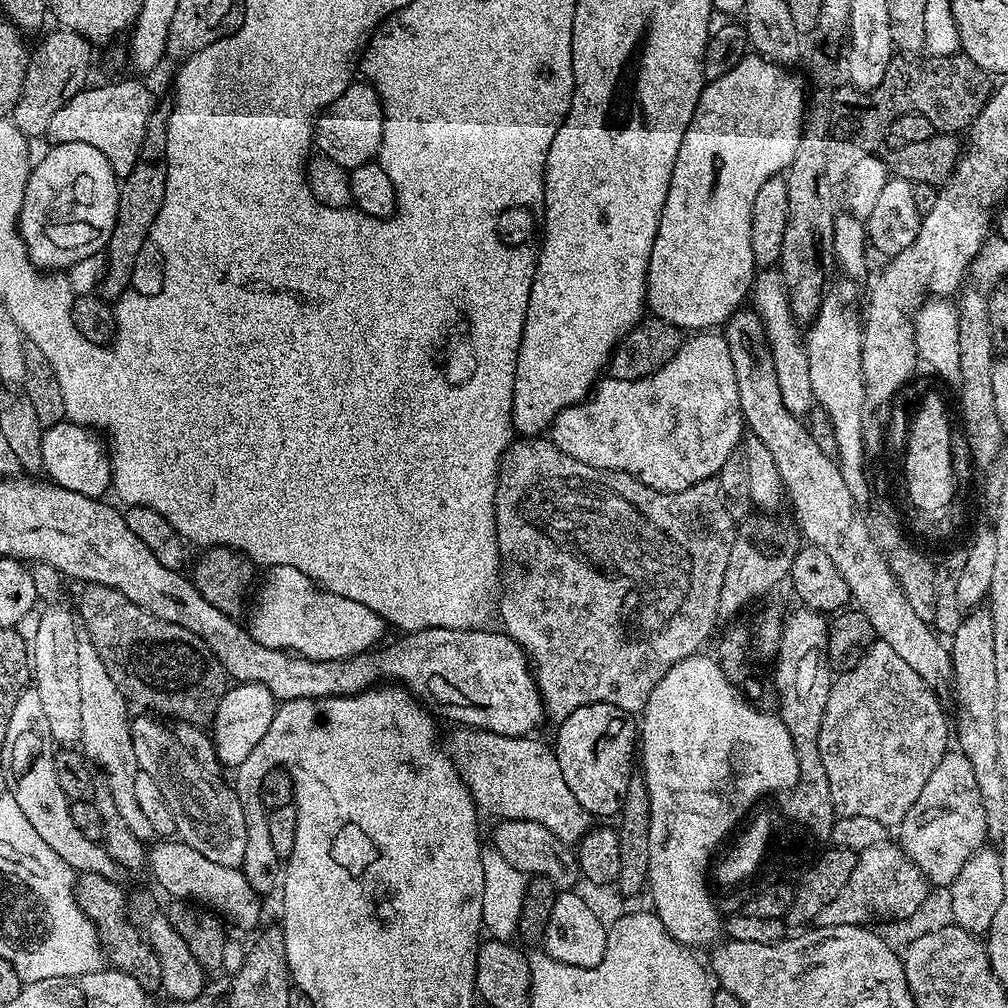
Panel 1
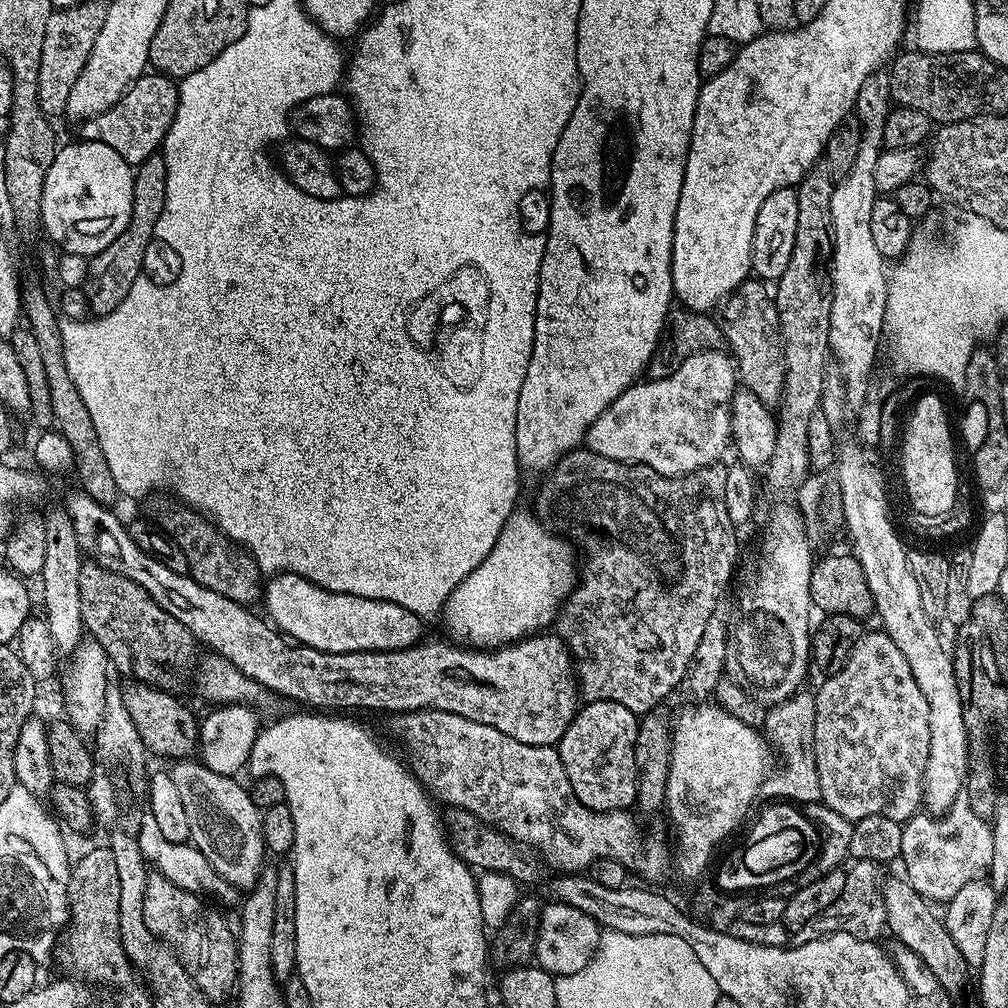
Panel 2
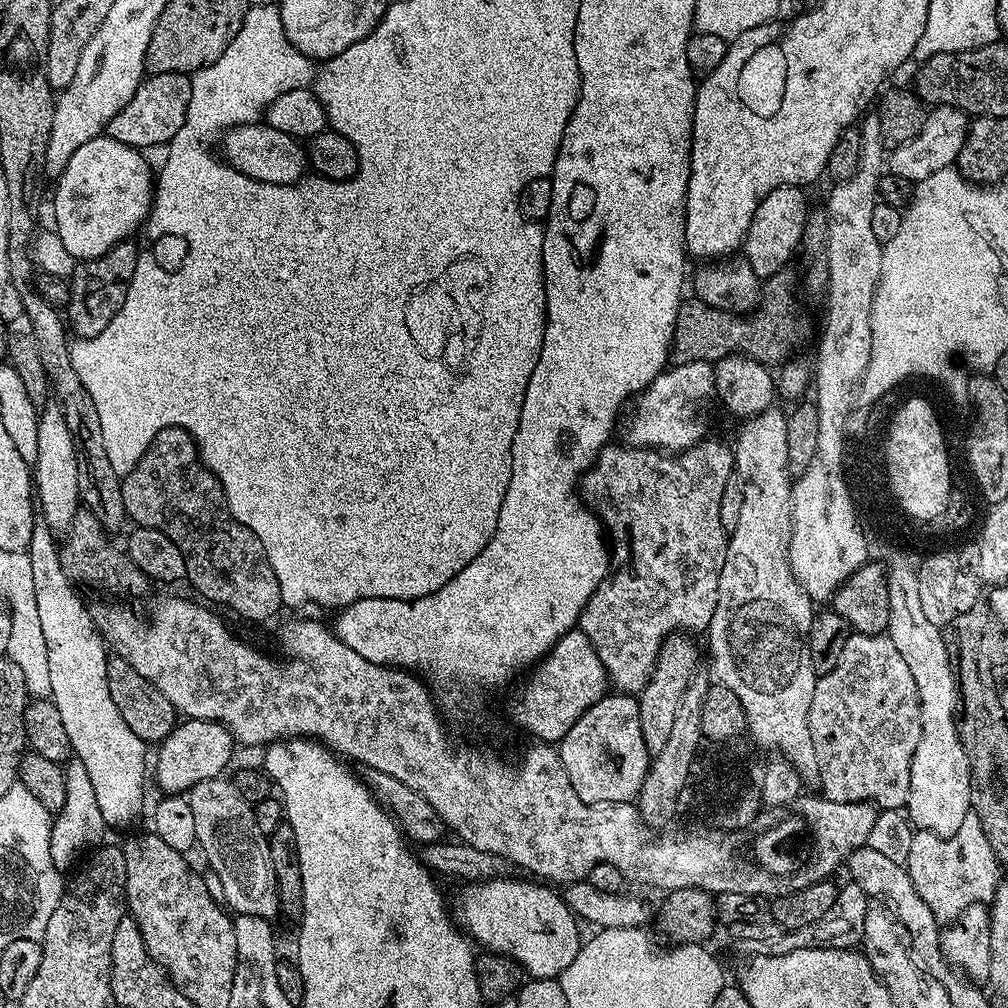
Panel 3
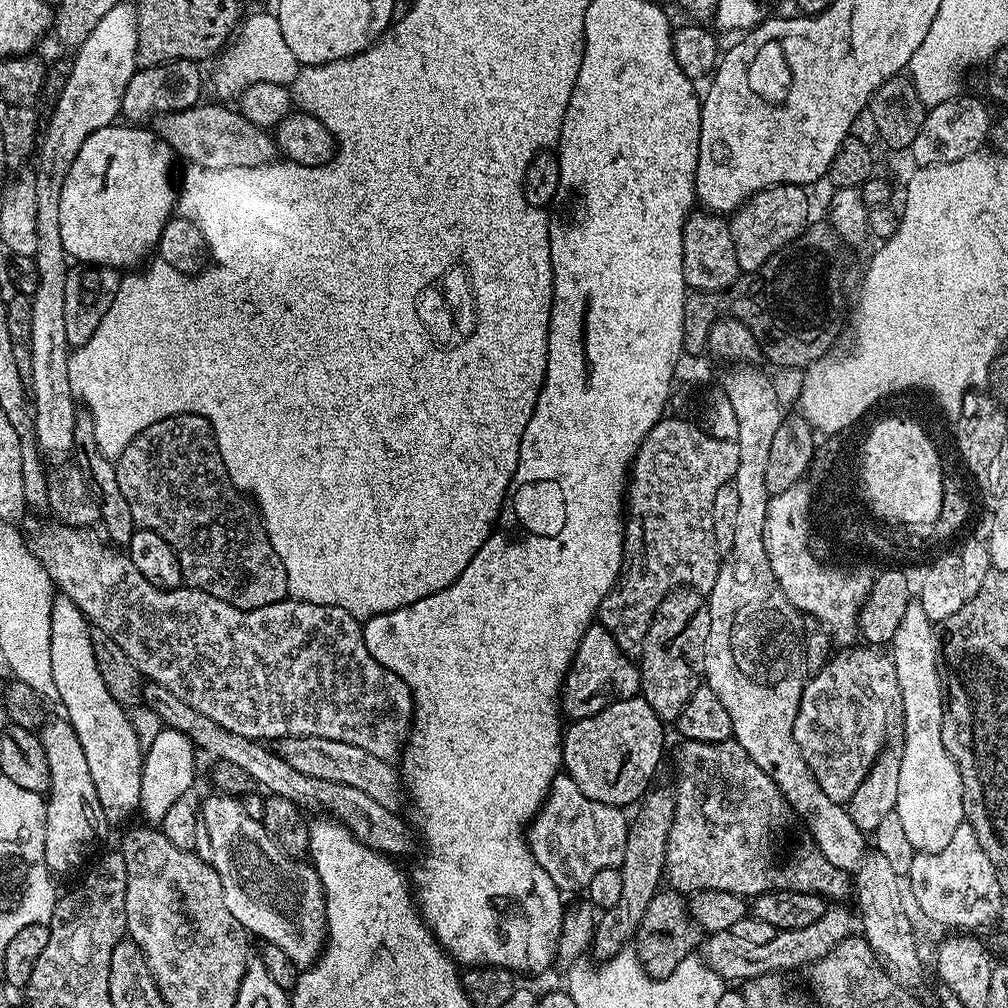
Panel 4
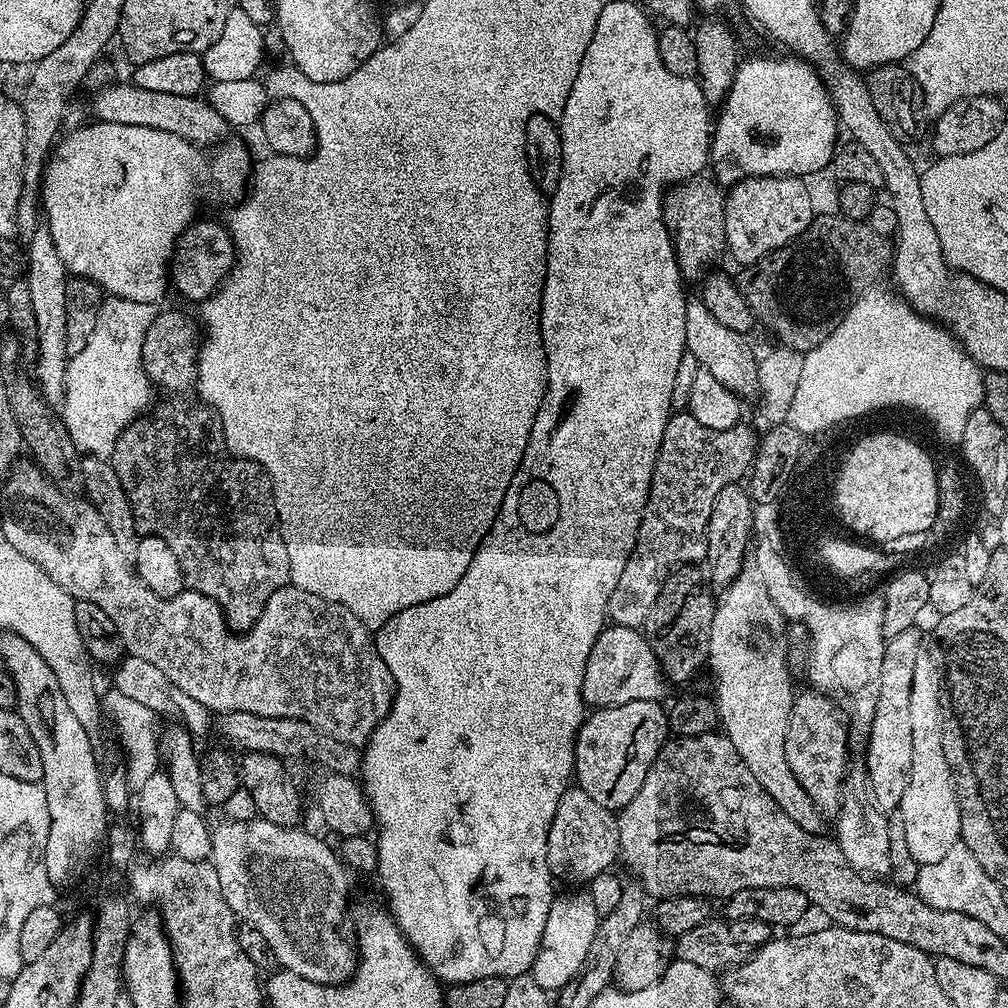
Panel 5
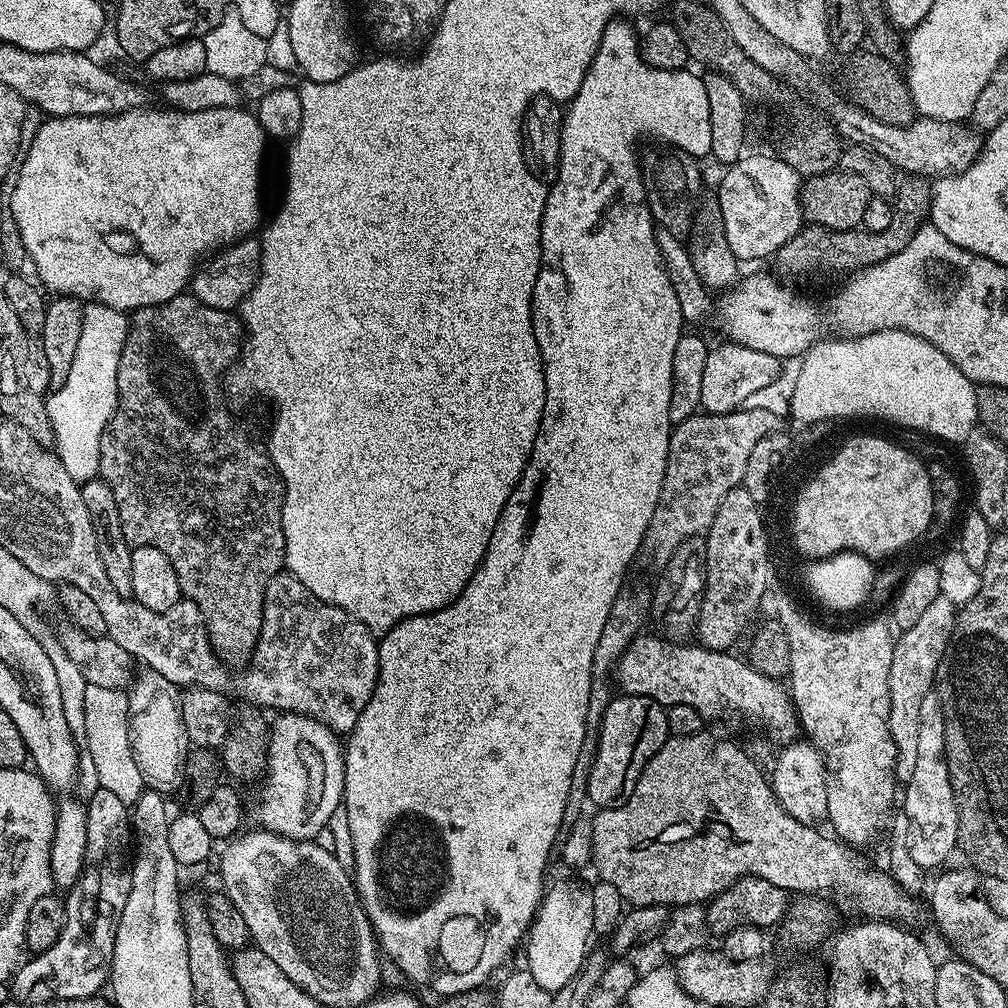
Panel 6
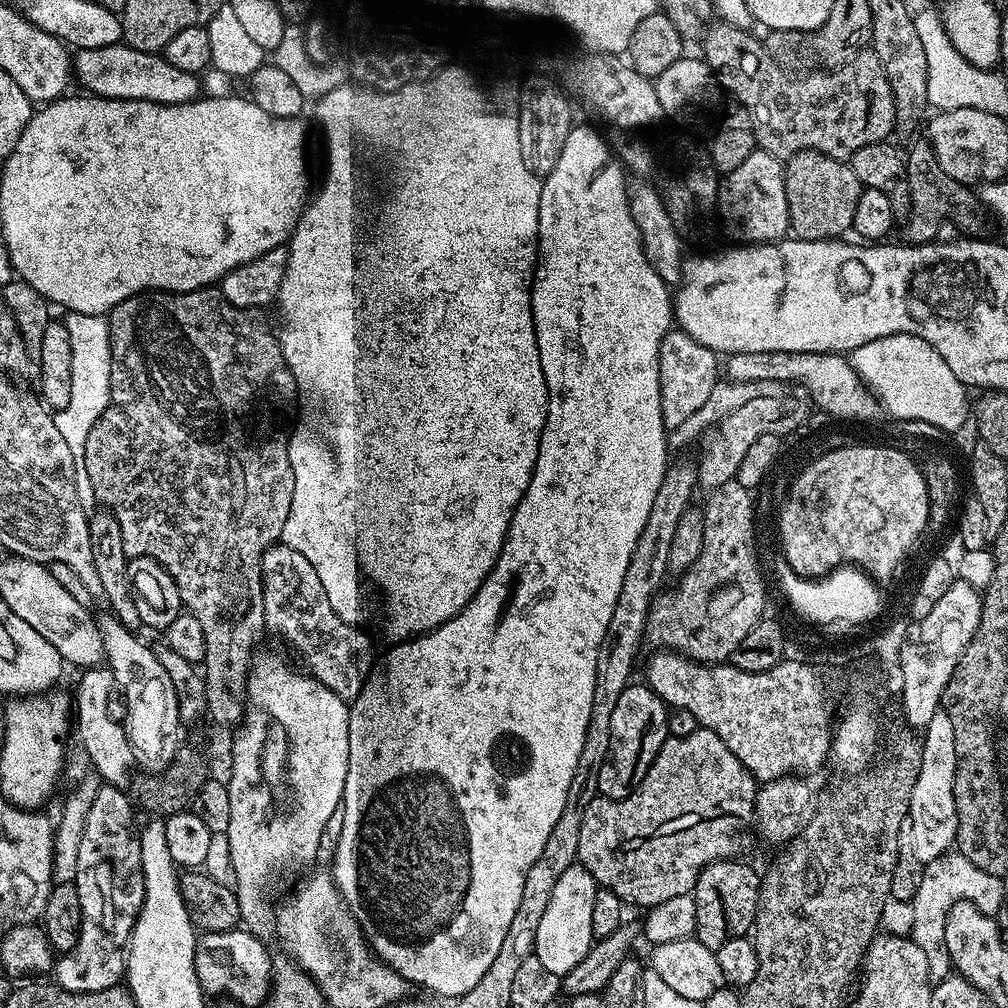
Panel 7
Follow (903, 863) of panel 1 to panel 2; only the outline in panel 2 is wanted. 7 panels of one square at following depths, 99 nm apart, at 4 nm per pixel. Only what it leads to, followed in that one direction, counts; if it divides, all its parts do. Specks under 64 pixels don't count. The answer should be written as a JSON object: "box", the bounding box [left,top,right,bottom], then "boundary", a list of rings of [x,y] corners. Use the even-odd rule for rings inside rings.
{"box":[790,860,888,944],"boundary":[[[857,860],[852,866],[853,868],[849,867],[846,871],[846,886],[842,886],[842,894],[838,894],[838,902],[834,902],[834,906],[830,906],[821,916],[814,918],[814,922],[806,922],[806,926],[802,926],[802,930],[791,933],[790,940],[792,944],[805,944],[835,932],[854,934],[863,940],[874,941],[879,941],[881,939],[880,935],[885,935],[888,919],[886,918],[886,902],[884,901],[885,877],[880,876],[881,865],[870,860]]]}

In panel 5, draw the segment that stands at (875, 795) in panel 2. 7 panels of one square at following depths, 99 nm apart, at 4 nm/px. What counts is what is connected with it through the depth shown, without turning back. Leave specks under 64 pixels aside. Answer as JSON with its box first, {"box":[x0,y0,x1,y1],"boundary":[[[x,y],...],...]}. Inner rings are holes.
{"box":[786,690,848,780],"boundary":[[[807,690],[792,701],[792,713],[786,730],[786,762],[794,764],[800,770],[816,768],[826,762],[814,762],[828,758],[832,762],[834,780],[846,780],[848,773],[848,732],[844,729],[845,717],[841,709],[823,692]]]}

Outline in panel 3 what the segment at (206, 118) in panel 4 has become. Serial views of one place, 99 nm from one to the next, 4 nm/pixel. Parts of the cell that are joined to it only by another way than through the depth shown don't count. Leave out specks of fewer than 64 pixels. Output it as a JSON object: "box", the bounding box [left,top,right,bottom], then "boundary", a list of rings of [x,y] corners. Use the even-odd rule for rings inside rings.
{"box":[222,122,309,184],"boundary":[[[266,122],[255,124],[238,124],[223,133],[222,144],[225,161],[242,174],[254,178],[263,184],[299,184],[305,179],[304,168],[309,167],[306,148],[297,137],[282,134],[282,130],[274,130]]]}

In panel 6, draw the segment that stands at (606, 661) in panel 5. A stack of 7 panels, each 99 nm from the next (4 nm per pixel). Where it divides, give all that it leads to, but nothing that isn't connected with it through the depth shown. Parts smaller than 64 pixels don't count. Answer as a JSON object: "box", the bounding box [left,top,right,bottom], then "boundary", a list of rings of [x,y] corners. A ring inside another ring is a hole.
{"box":[618,635,798,742],"boundary":[[[648,635],[637,636],[618,665],[618,684],[627,695],[645,696],[665,706],[689,704],[709,721],[729,712],[734,719],[745,720],[752,728],[765,728],[774,739],[784,740],[780,742],[797,739],[798,717],[789,689],[781,681],[758,674],[741,657]]]}

